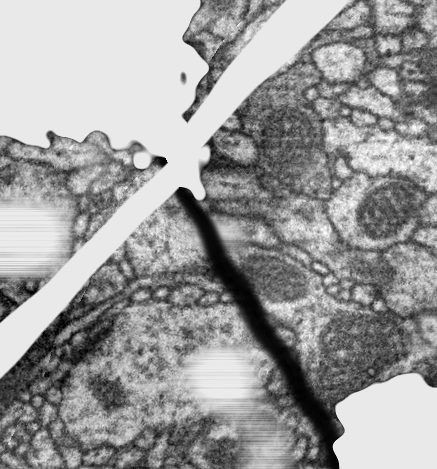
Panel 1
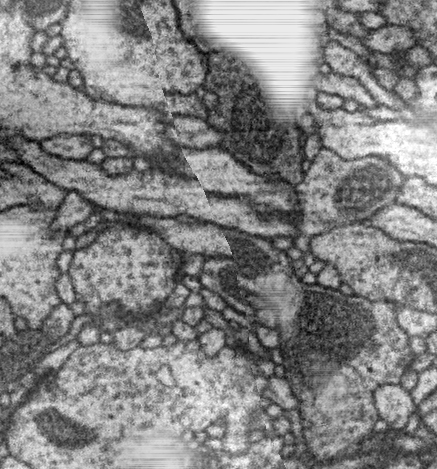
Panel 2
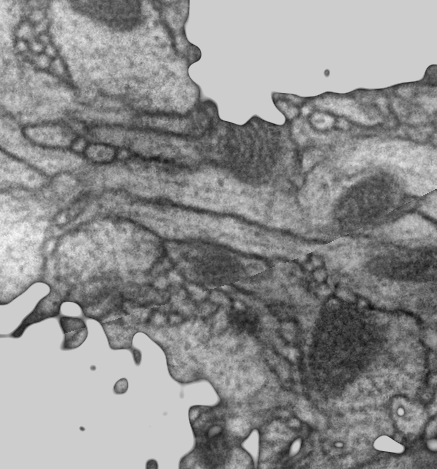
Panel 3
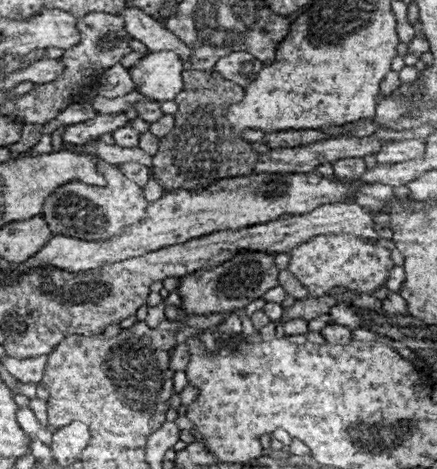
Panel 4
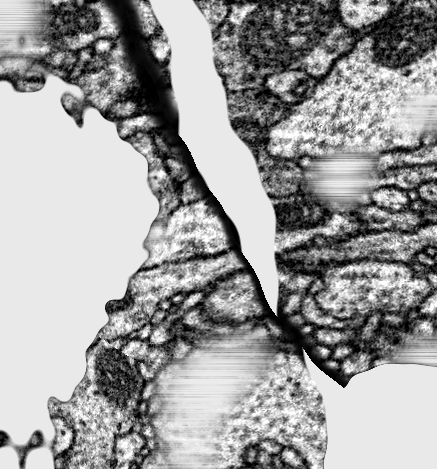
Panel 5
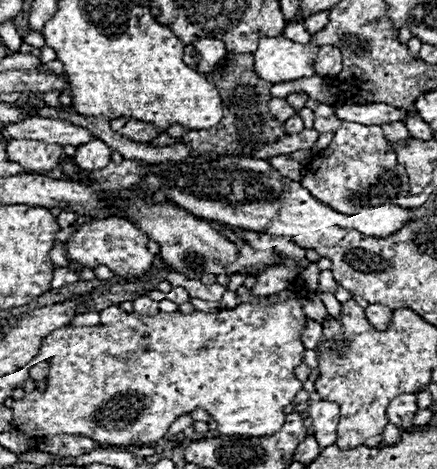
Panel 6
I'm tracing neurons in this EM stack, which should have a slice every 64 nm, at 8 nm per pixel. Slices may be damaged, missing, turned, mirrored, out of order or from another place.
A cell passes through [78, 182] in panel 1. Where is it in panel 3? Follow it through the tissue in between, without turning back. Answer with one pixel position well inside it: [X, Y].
[68, 189]

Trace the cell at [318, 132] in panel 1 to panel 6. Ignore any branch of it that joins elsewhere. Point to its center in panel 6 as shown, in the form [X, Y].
[248, 123]

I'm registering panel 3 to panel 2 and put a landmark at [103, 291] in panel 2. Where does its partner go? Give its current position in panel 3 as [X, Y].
[86, 279]

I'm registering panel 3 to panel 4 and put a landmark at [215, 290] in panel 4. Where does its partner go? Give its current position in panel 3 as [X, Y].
[235, 274]

